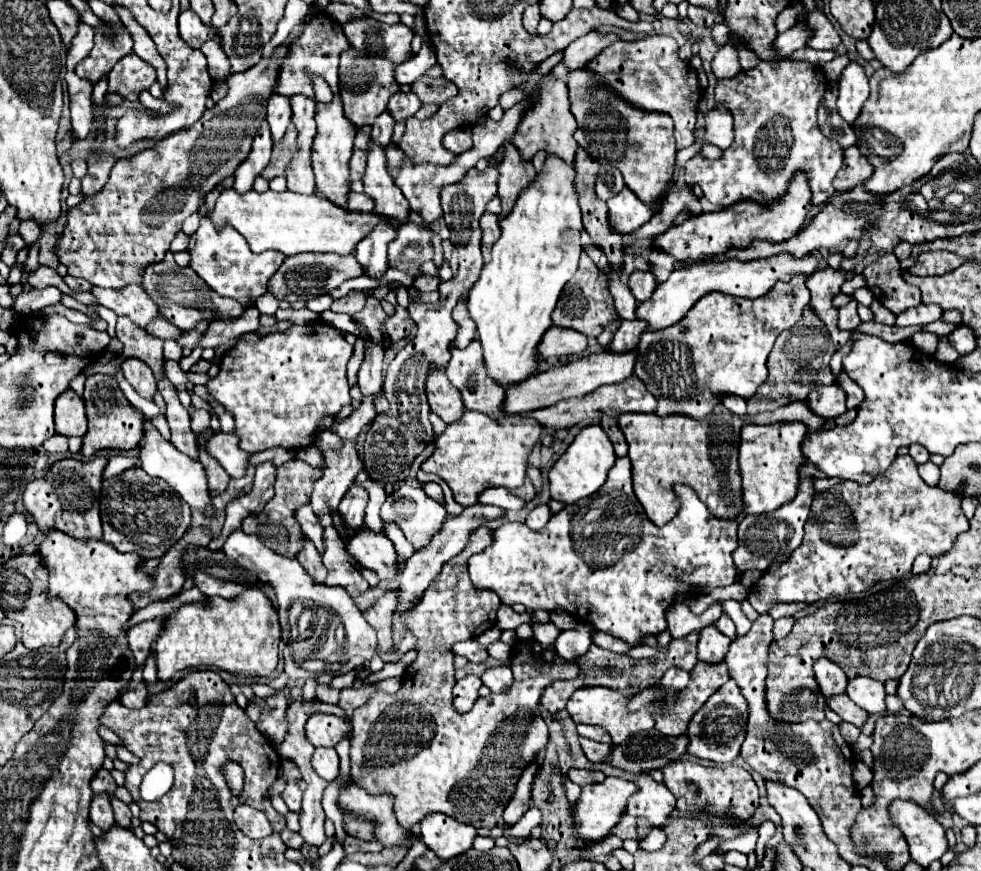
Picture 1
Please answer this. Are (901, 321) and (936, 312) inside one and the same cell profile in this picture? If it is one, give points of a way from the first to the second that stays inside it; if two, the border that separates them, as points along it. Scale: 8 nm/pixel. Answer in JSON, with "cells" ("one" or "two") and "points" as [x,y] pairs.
{"cells":"one","points":[[906,322]]}

